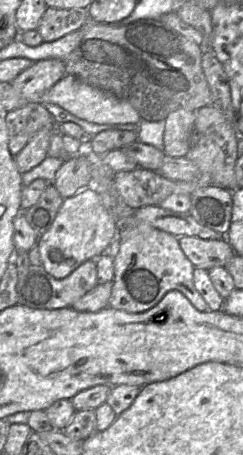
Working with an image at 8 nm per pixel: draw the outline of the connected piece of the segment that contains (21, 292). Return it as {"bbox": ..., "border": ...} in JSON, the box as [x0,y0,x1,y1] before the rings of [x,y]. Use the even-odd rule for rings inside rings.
{"bbox":[16,259,98,310],"border":[[[93,259],[83,262],[63,279],[52,277],[41,265],[30,265],[26,273],[18,274],[18,284],[16,285],[18,305],[46,310],[71,307],[74,302],[84,296],[96,285],[98,285],[97,266],[96,260]]]}

